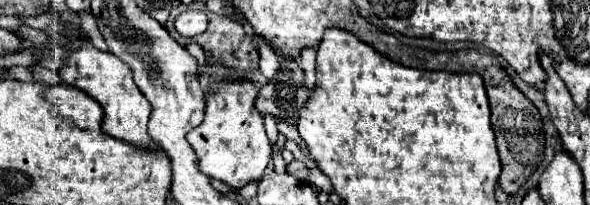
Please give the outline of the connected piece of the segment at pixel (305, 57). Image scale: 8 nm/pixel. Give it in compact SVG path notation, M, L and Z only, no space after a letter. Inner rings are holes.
M304 48L300 52L300 68L306 72L304 82L308 82L308 88L314 88L314 60L316 60L316 50L314 48Z

